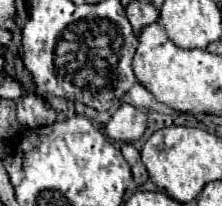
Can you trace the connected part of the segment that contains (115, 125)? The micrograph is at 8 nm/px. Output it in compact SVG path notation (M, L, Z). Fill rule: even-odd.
M124 103L108 121L106 133L116 141L134 141L140 139L146 131L146 113Z

